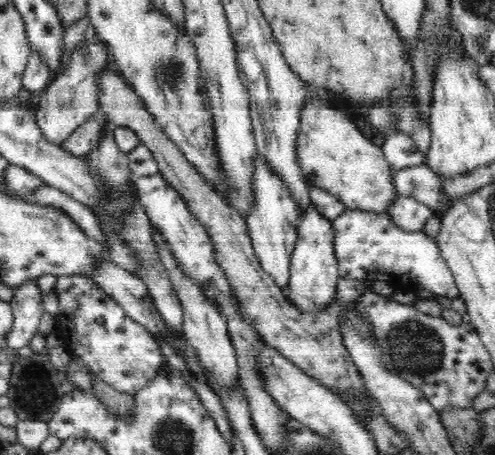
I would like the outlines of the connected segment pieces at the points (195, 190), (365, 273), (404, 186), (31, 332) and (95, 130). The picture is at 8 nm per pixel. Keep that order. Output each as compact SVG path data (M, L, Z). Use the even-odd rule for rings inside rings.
M109 69L101 78L99 111L106 114L115 127L127 127L134 131L144 146L151 150L159 164L159 173L185 201L190 212L206 230L213 242L215 259L224 273L226 280L237 300L239 312L243 314L252 329L261 336L264 342L279 350L284 357L292 361L308 376L329 388L338 388L343 393L354 392L356 395L367 395L360 373L350 358L342 340L341 326L336 322L336 310L340 304L336 300L330 303L330 312L326 309L314 314L302 313L290 303L284 291L269 277L260 266L254 254L247 222L242 214L226 203L224 197L214 191L204 181L201 174L186 160L184 154L164 134L146 111L142 99L117 73Z
M350 208L332 221L332 228L342 278L380 280L400 292L425 290L451 299L460 296L453 274L441 257L437 241L424 232L406 232L398 228L387 213Z
M428 165L414 166L393 171L394 187L401 196L414 197L418 202L430 207L433 211L443 209L446 205L442 178Z
M36 280L13 290L12 307L14 320L8 346L18 350L28 346L30 340L39 333L40 318L44 314L42 293Z
M96 112L88 121L85 121L62 144L61 148L74 156L86 156L89 151L97 146L101 138L102 121Z

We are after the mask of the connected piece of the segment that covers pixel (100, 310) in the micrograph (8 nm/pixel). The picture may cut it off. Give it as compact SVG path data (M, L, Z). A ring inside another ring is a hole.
M82 276L57 277L54 291L56 293L56 310L54 333L62 342L62 347L71 357L79 357L85 368L96 375L102 382L124 394L135 395L144 386L150 384L158 376L173 376L172 370L166 365L160 342L156 340L142 325L128 318L126 311L104 292L94 280Z

